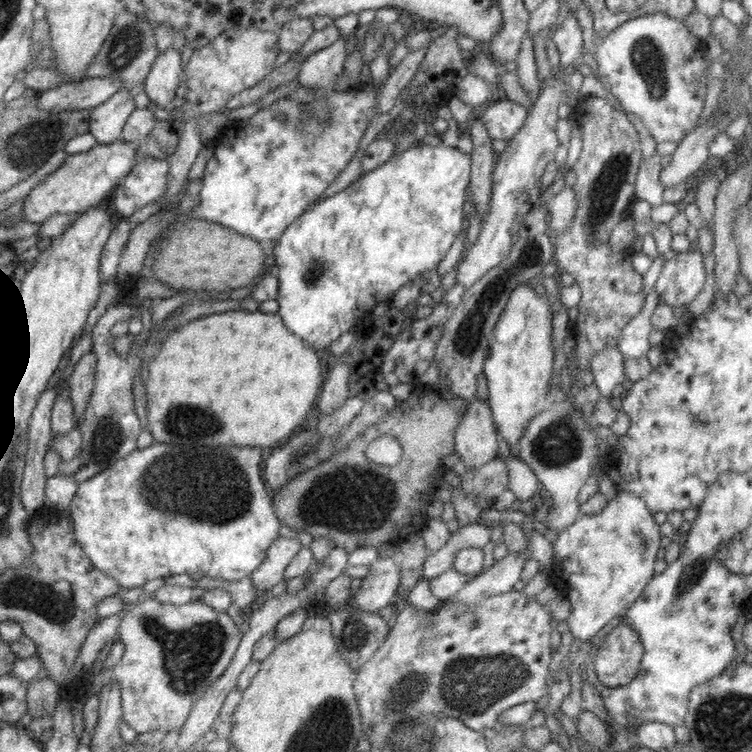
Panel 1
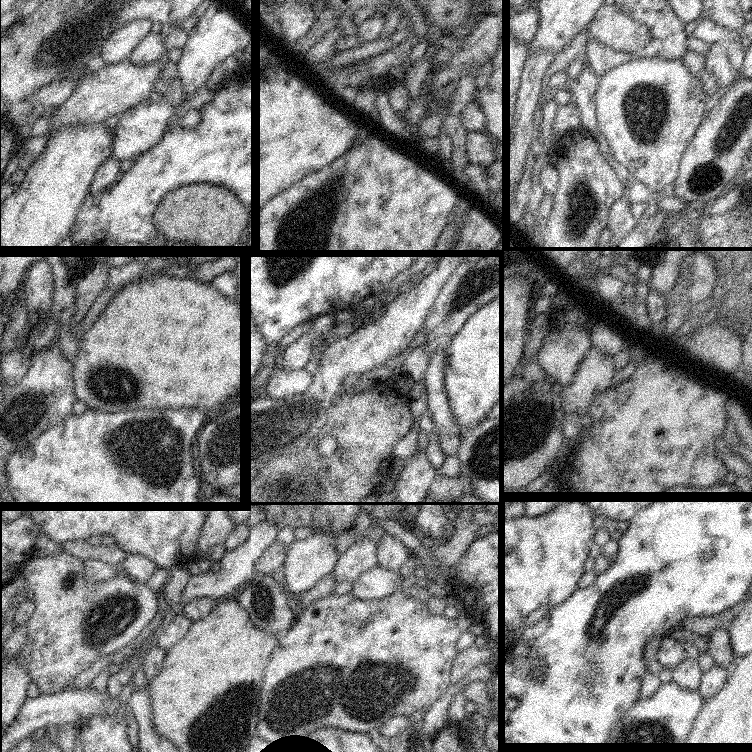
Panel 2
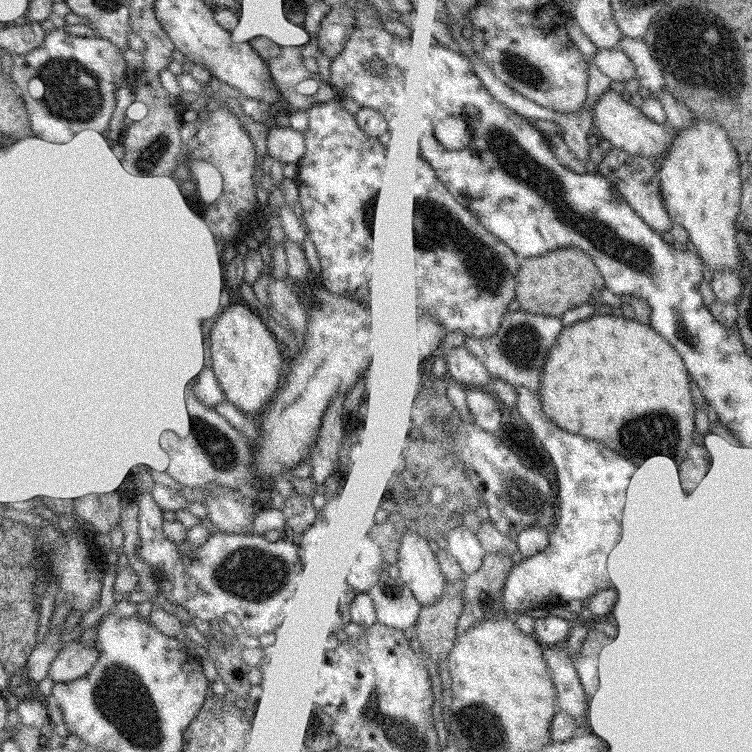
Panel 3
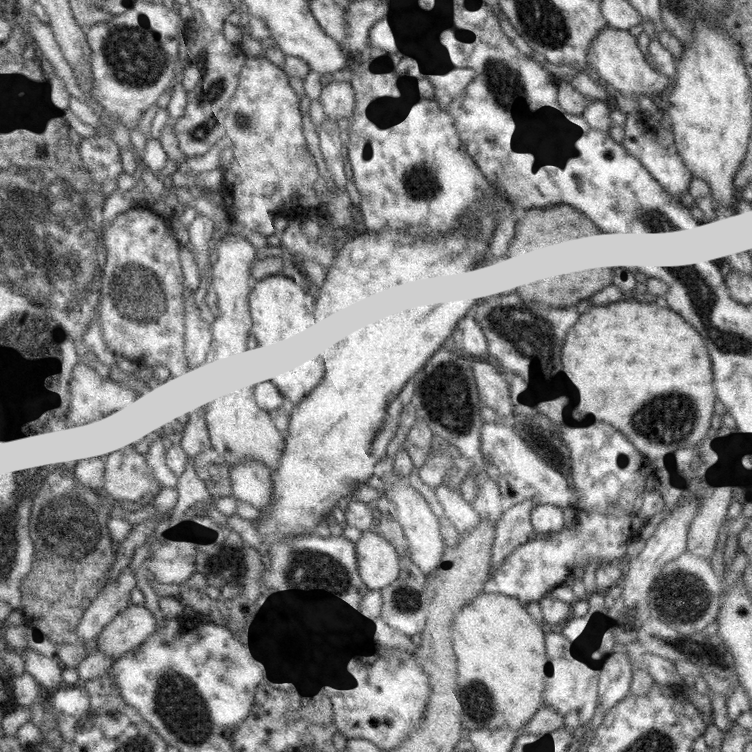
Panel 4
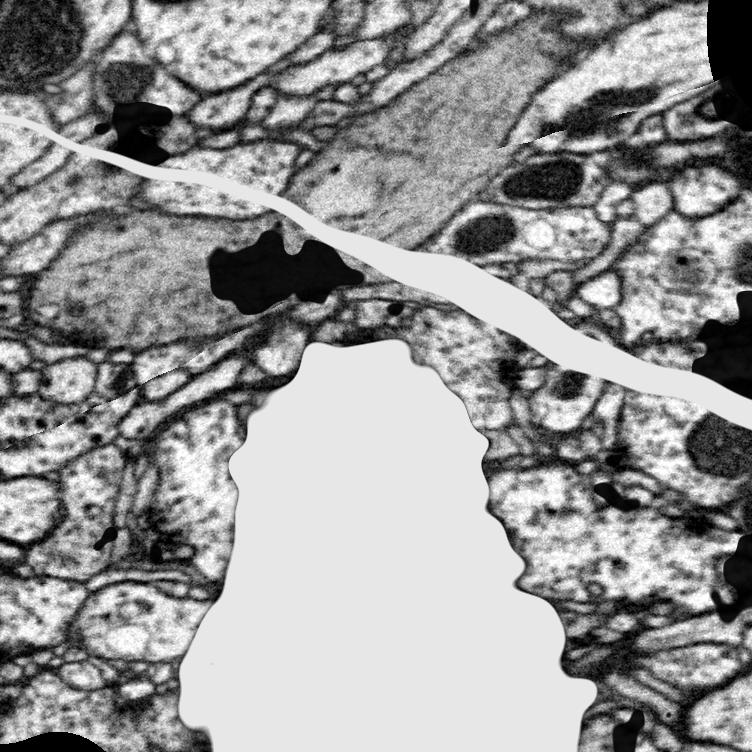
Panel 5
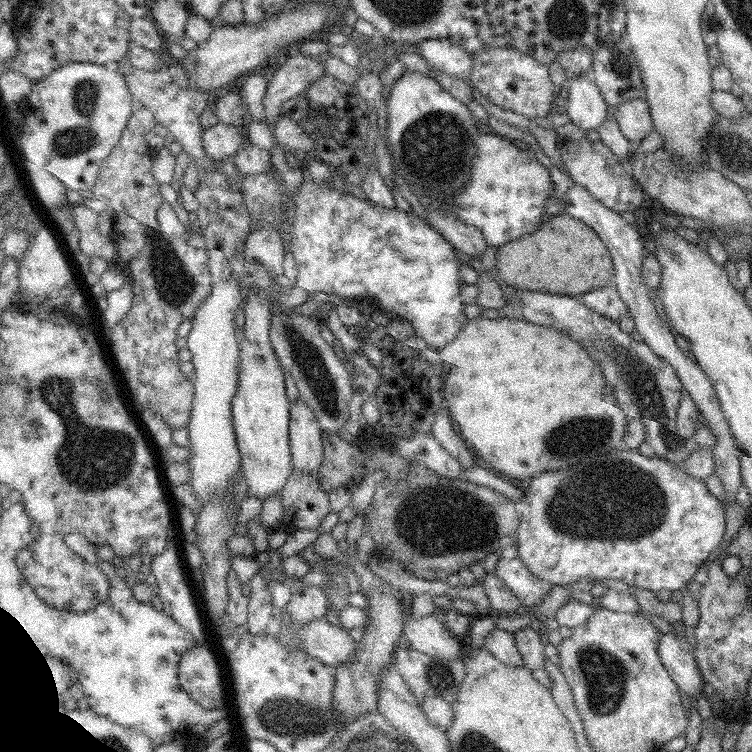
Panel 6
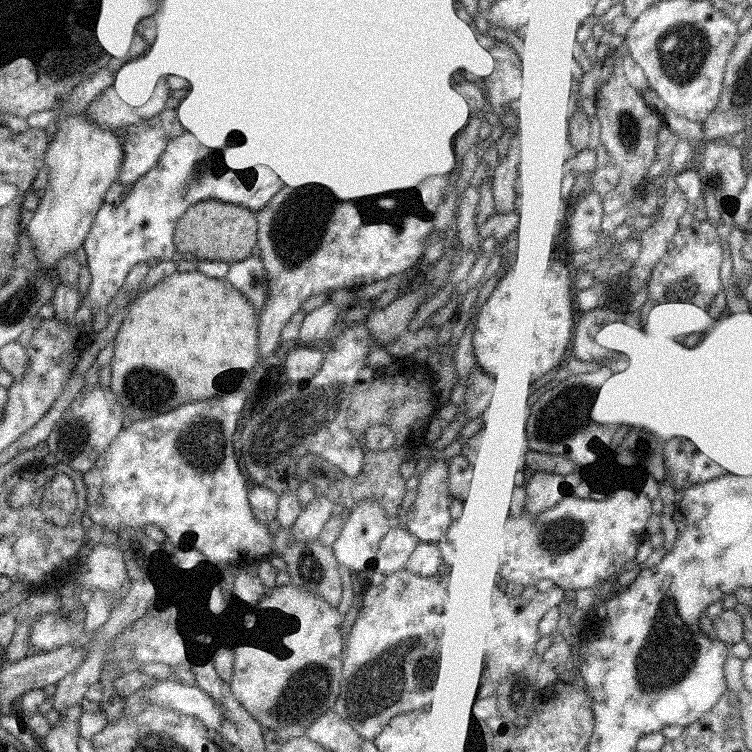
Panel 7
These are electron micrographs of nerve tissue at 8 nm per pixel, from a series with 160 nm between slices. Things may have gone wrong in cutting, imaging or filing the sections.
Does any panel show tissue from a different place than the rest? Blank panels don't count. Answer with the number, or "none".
5

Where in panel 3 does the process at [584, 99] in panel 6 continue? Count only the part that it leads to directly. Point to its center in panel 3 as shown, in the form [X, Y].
[592, 13]

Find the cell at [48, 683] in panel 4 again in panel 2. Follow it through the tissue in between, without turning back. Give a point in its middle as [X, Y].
[751, 628]

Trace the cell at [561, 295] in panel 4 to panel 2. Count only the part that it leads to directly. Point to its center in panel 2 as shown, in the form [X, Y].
[211, 215]

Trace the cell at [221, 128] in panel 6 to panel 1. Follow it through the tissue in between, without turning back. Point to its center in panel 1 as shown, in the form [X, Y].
[503, 119]

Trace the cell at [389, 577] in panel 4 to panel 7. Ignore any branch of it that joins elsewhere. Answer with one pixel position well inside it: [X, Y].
[430, 519]

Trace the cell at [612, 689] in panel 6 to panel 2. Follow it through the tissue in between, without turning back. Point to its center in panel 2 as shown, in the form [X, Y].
[75, 621]

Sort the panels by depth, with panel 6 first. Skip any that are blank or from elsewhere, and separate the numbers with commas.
6, 1, 2, 7, 3, 4

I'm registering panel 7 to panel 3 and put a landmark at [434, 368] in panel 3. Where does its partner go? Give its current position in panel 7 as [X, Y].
[347, 319]

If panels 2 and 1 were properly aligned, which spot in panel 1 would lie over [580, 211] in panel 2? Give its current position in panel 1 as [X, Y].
[603, 163]

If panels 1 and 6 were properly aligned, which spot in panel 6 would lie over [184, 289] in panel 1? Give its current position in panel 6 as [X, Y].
[574, 292]

